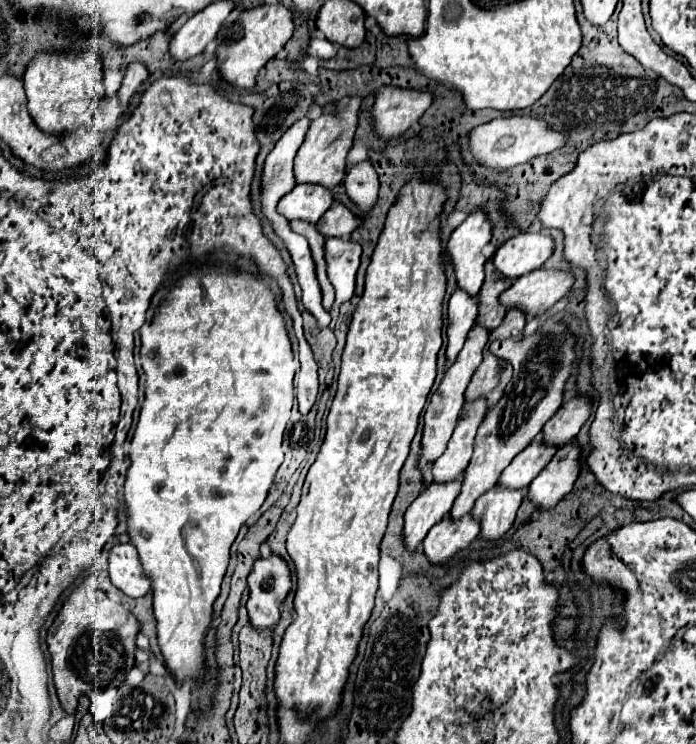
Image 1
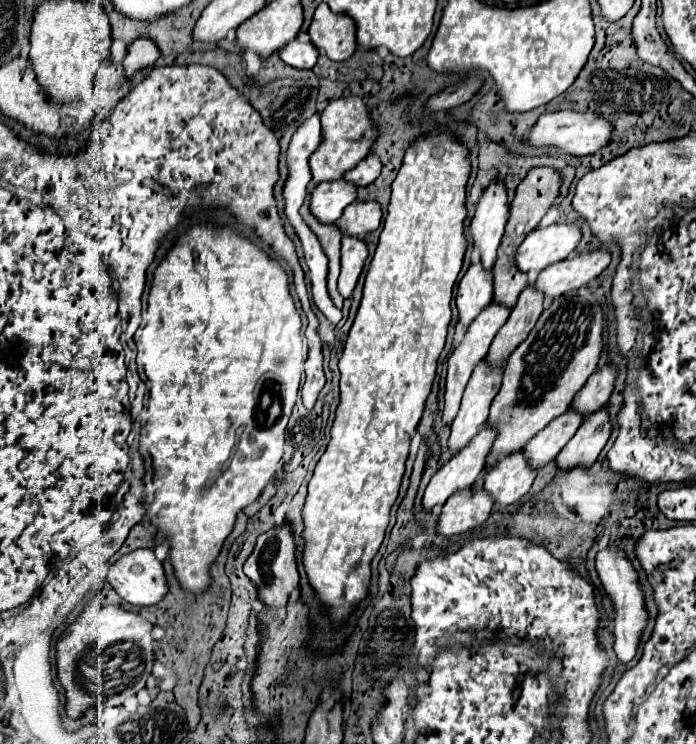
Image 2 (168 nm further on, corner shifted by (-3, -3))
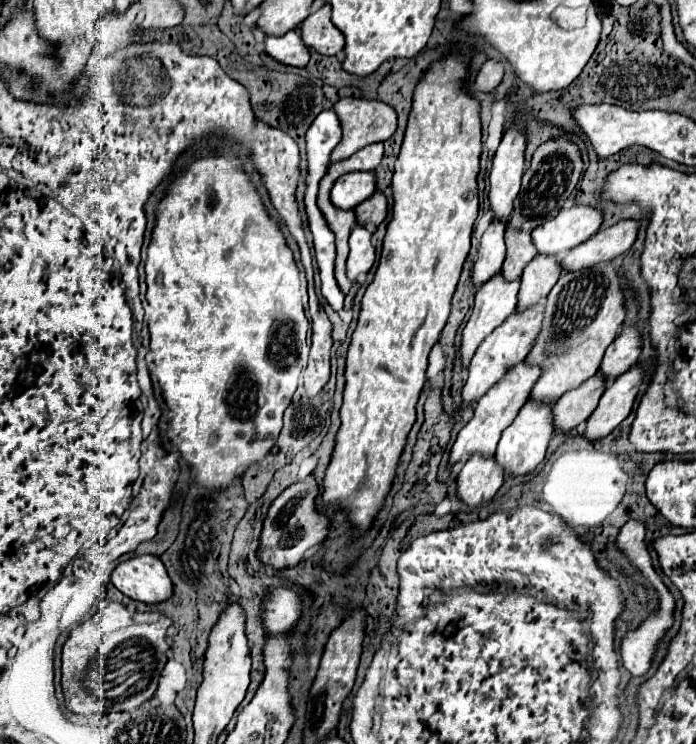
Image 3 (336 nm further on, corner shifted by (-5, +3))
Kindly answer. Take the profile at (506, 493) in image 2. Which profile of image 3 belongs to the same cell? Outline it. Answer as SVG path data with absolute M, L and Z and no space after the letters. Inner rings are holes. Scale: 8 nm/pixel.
M528 400L520 408L516 420L502 432L502 438L500 438L498 450L496 450L496 460L498 460L498 464L502 464L506 474L528 474L544 460L548 442L552 440L552 434L554 434L552 408L554 408L552 402Z

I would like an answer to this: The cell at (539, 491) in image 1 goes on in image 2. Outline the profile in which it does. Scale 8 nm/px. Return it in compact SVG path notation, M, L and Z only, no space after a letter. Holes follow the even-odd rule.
M598 410L576 430L566 448L556 456L558 470L566 472L576 466L592 466L610 438L610 422L606 410Z

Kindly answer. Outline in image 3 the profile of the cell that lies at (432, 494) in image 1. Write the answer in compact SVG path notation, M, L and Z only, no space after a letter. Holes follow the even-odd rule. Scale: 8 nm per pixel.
M526 360L510 366L508 372L502 376L502 380L498 380L474 406L474 416L472 420L460 430L452 452L450 452L450 464L458 464L464 458L470 458L470 454L474 452L482 452L482 456L494 456L496 452L496 444L500 440L500 434L506 430L506 424L510 424L510 420L514 420L516 412L522 408L522 404L528 400L534 384L540 378L540 368L538 364L528 364Z

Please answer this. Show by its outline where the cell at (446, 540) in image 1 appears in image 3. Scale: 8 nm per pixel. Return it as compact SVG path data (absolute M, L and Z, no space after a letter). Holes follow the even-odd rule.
M474 454L458 474L458 496L468 506L490 502L504 482L504 470L494 456Z

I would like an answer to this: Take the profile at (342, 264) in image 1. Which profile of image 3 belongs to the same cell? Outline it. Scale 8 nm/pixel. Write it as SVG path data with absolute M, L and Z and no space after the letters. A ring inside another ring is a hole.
M356 224L350 234L350 256L348 256L348 276L354 282L358 274L364 274L372 268L376 260L376 250L372 244L372 232Z

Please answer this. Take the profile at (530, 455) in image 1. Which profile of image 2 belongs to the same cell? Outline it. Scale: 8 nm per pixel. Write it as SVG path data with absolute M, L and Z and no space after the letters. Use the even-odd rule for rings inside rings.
M566 412L554 422L550 422L542 432L538 432L524 448L526 462L532 470L540 470L544 464L554 460L558 452L570 442L576 430L582 424L582 416L574 412Z

